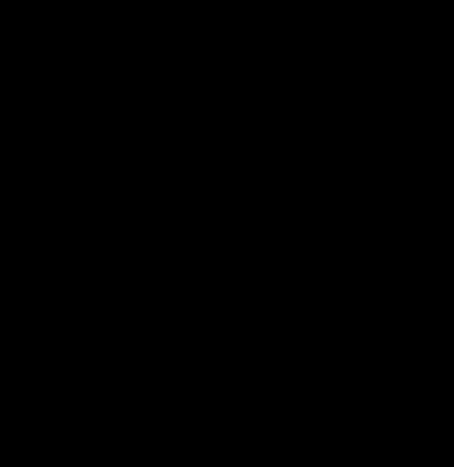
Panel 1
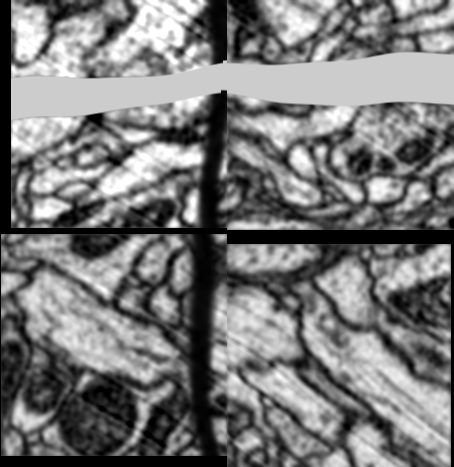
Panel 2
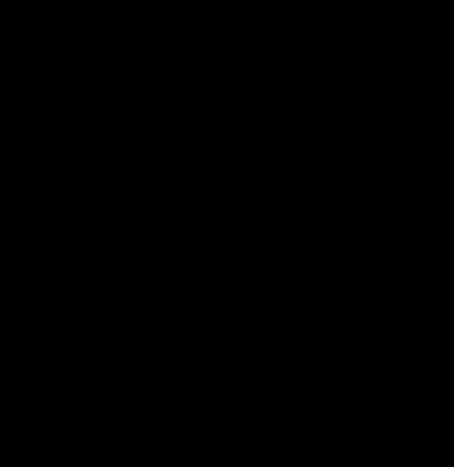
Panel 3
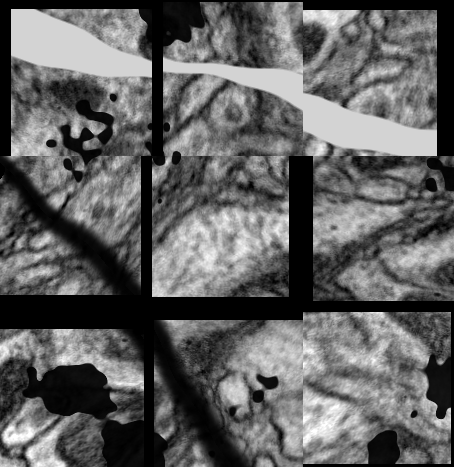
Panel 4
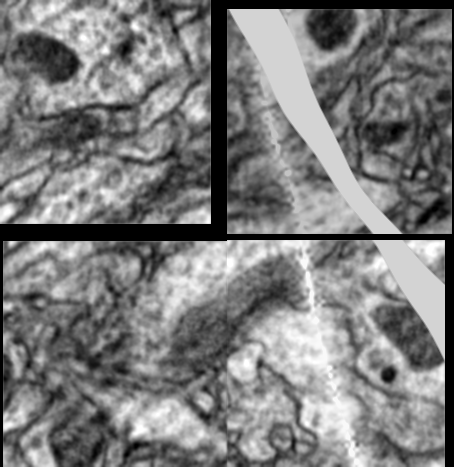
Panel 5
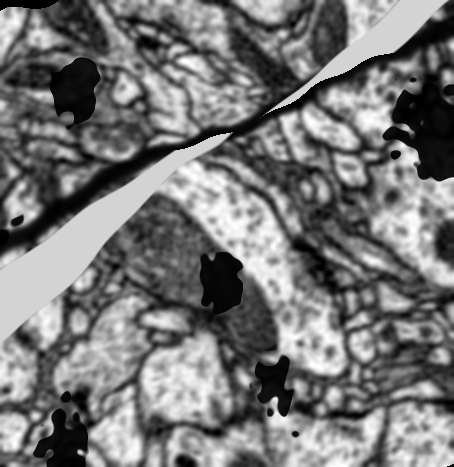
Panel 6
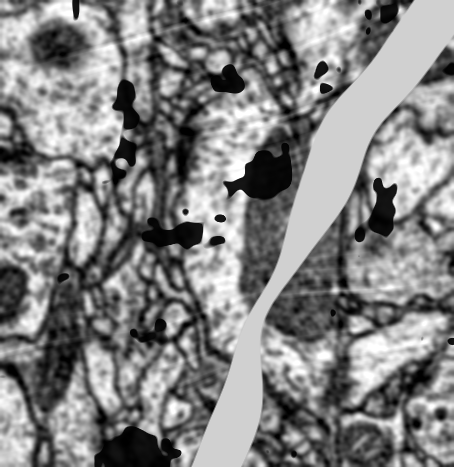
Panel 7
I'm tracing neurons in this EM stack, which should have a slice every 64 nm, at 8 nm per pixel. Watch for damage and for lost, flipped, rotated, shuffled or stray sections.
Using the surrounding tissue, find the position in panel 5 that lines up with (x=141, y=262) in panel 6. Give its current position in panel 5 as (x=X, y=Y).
(x=210, y=352)

